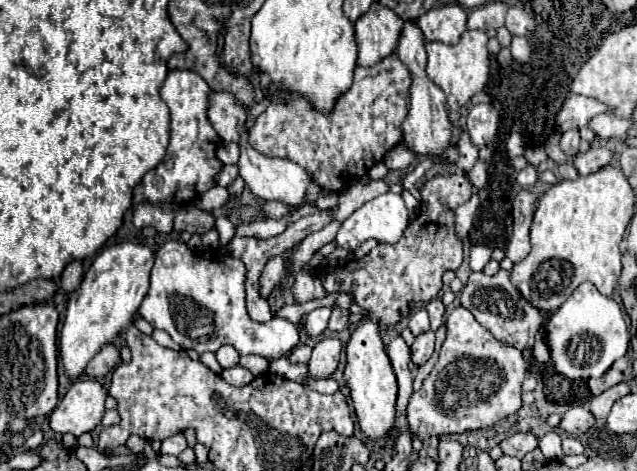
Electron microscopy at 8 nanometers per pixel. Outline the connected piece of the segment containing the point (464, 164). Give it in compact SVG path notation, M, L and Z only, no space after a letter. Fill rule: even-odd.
M466 132L460 134L460 140L458 140L456 146L458 146L458 150L460 150L460 158L458 158L456 166L458 166L462 172L470 172L472 166L476 164L476 160L478 160L478 148L470 142L470 138L468 138Z

